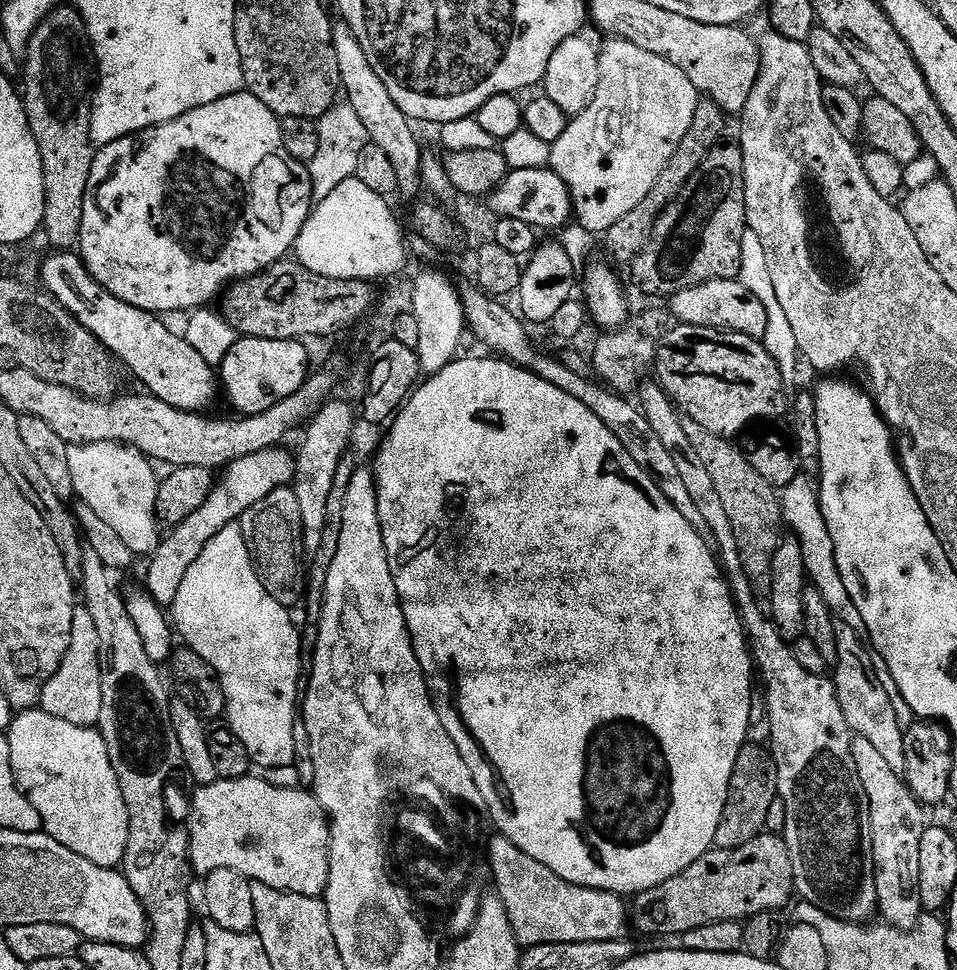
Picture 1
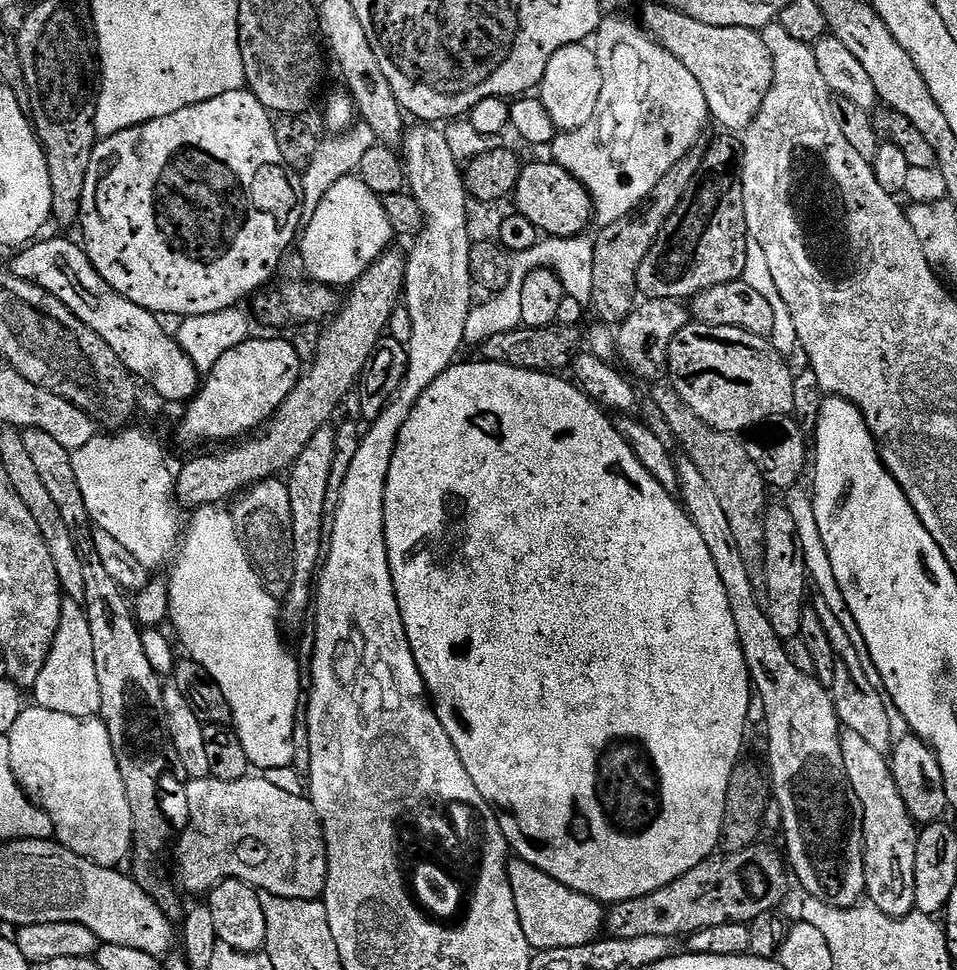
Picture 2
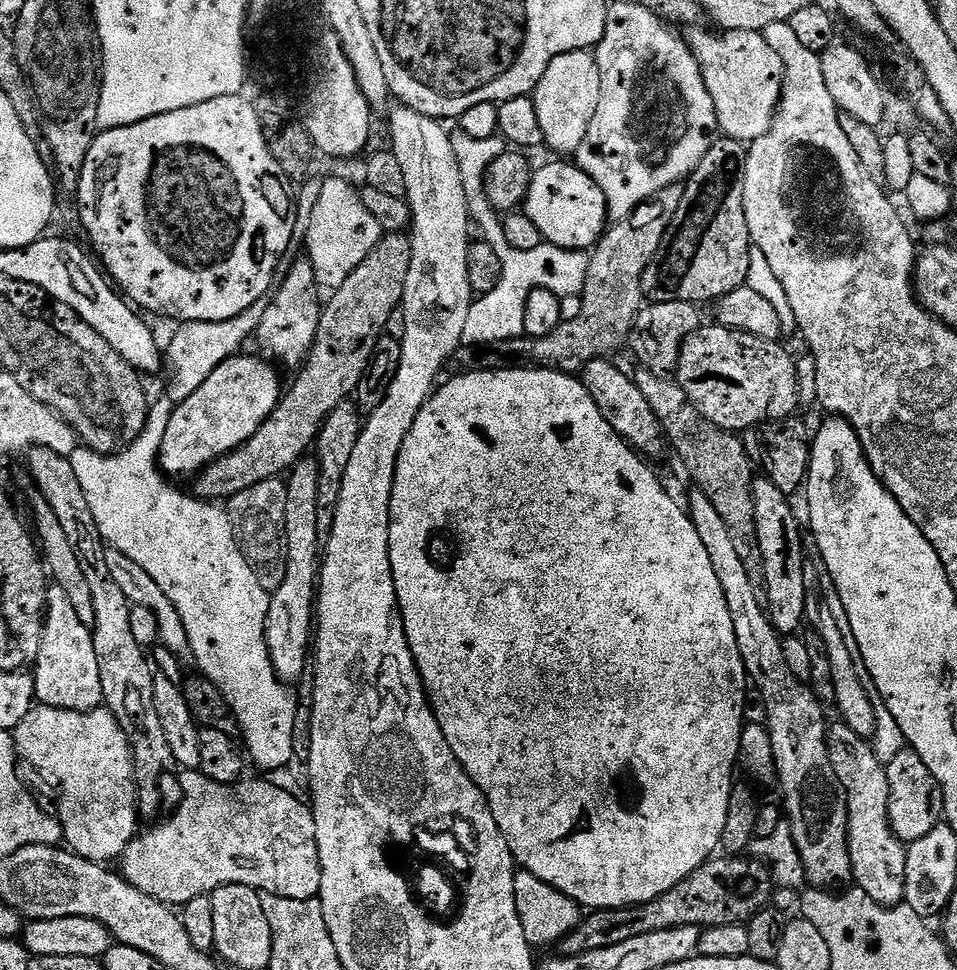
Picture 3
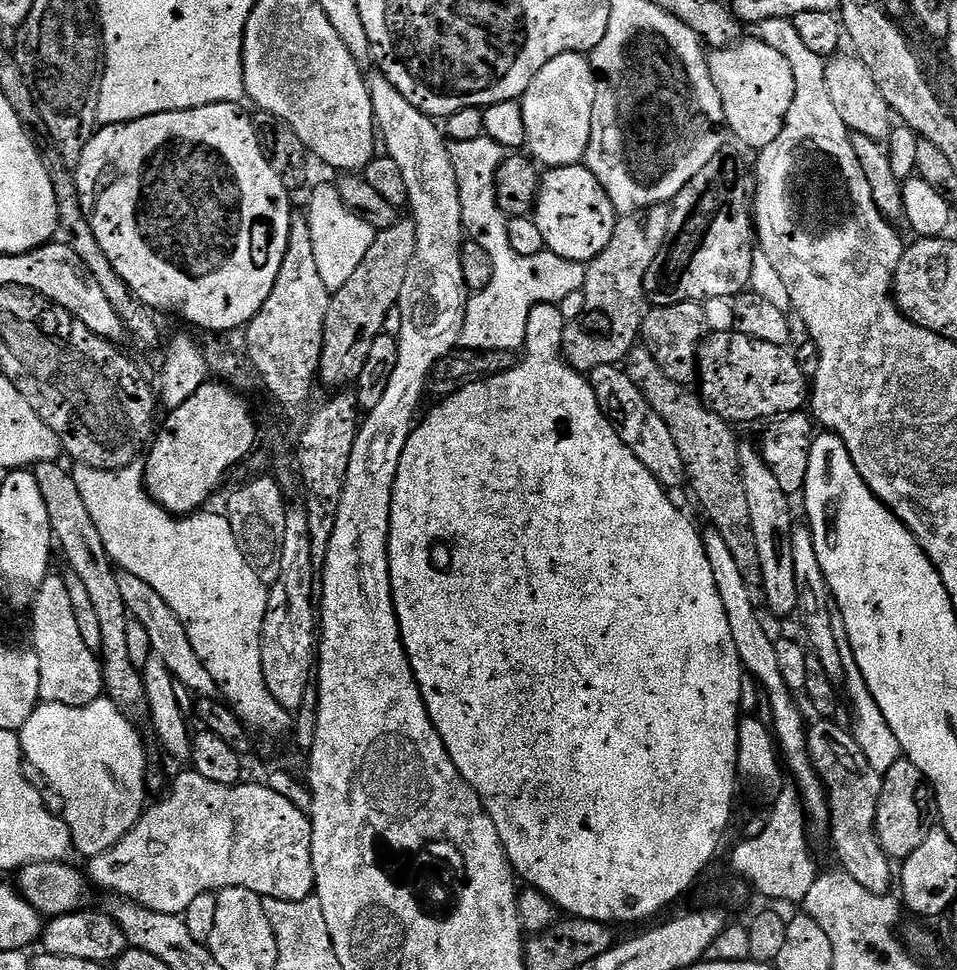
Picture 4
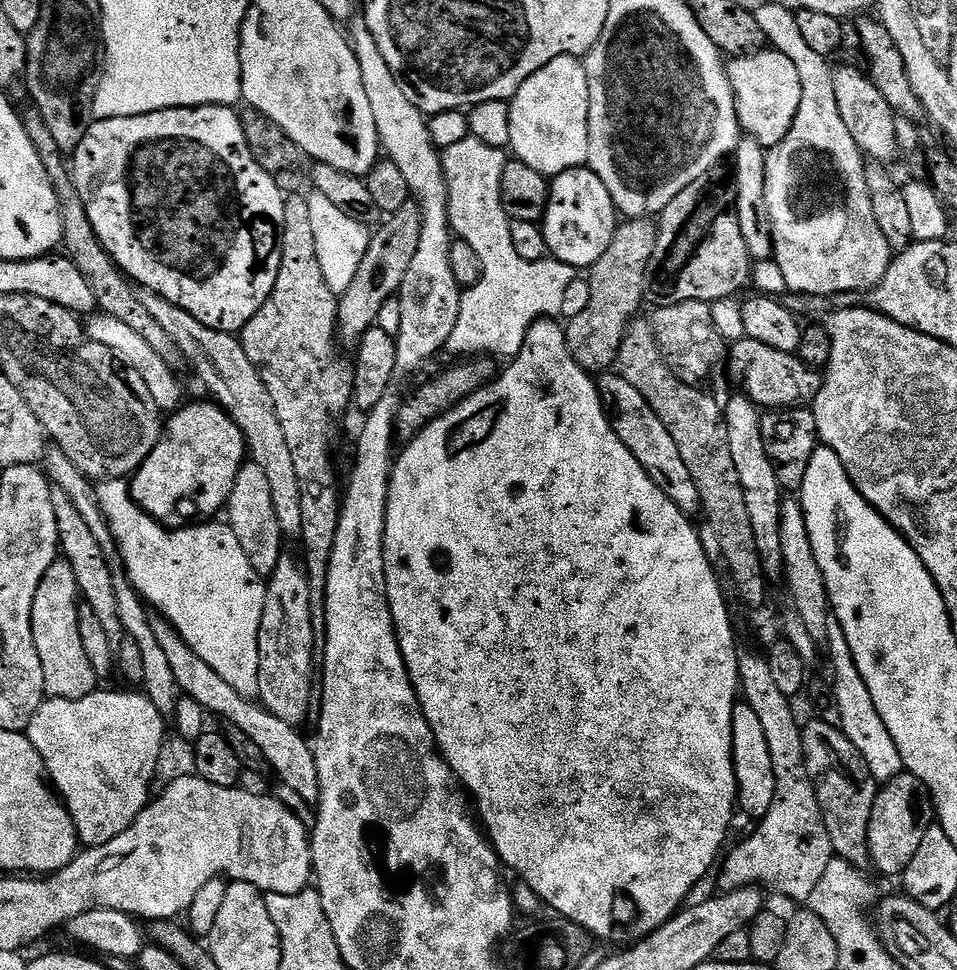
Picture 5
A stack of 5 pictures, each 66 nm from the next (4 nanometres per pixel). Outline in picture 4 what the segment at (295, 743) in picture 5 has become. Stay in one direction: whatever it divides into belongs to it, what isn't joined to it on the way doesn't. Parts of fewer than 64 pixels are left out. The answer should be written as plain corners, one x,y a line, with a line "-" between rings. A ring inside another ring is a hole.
122,570
117,573
117,576
122,600
127,606
129,615
146,628
153,655
162,658
162,662
166,664
172,676
184,684
189,693
200,698
215,697
219,693
219,688
206,666
203,666
202,660
198,658
198,654
195,653
194,646
186,635
186,628
182,626
176,612
170,609
168,600
162,598
148,582
139,579
137,575

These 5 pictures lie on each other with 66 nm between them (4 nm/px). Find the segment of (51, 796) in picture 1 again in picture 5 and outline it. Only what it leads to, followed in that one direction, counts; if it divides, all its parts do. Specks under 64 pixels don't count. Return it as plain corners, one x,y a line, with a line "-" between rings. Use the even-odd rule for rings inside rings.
97,690
77,700
45,699
26,729
34,750
42,758
51,787
72,816
84,848
97,848
118,838
118,834
130,827
150,802
148,791
154,783
155,764
166,739
166,718
148,696
136,690
128,691
132,692

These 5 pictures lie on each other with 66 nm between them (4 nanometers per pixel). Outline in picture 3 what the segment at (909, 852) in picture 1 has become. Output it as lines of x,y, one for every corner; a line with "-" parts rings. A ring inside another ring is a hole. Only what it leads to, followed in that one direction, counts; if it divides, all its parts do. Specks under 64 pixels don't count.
836,722
827,733
830,766
834,766
834,774
848,803
848,849
855,887
870,894
883,908
894,908
904,903
908,849
905,841
896,837
890,822
887,767
877,756
875,747
865,737
854,734
847,724

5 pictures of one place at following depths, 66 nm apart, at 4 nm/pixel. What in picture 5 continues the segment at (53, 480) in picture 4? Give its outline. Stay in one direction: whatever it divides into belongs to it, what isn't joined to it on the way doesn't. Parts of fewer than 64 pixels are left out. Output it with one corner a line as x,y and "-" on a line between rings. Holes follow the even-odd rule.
53,487
52,497
54,498
54,518
58,518
58,538
60,539
60,551
63,559
67,560
70,570
74,570
76,585
80,591
83,603
94,610
94,614
102,621
102,626
106,629
106,638
114,646
118,646
126,638
122,620
118,618
118,598
112,582
113,571
108,568
106,554
100,546
94,534
90,531
90,526
82,522
82,514
70,502
70,498
61,488

